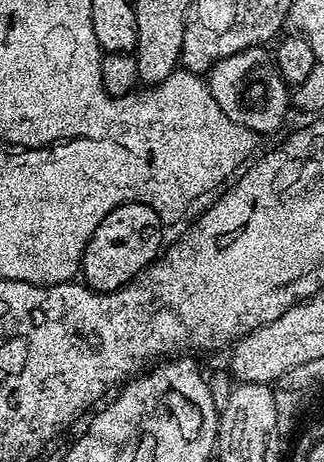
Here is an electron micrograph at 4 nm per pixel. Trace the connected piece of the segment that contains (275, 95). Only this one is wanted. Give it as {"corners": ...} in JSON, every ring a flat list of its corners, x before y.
{"corners":[[265,47,245,49,211,67,208,74,210,91,226,116,255,134,270,134,284,122,290,112,290,90,278,72,273,55]]}

